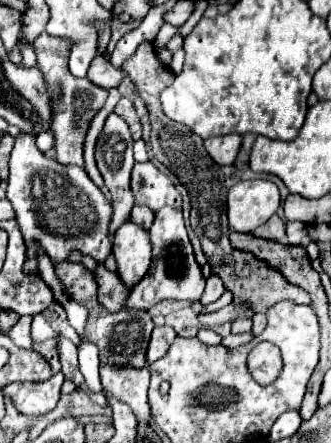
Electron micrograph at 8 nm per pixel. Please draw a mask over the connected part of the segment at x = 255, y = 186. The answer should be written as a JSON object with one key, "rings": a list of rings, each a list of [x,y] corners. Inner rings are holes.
{"rings":[[[239,181],[229,189],[227,215],[233,231],[251,233],[263,225],[279,207],[279,189],[273,181]]]}

